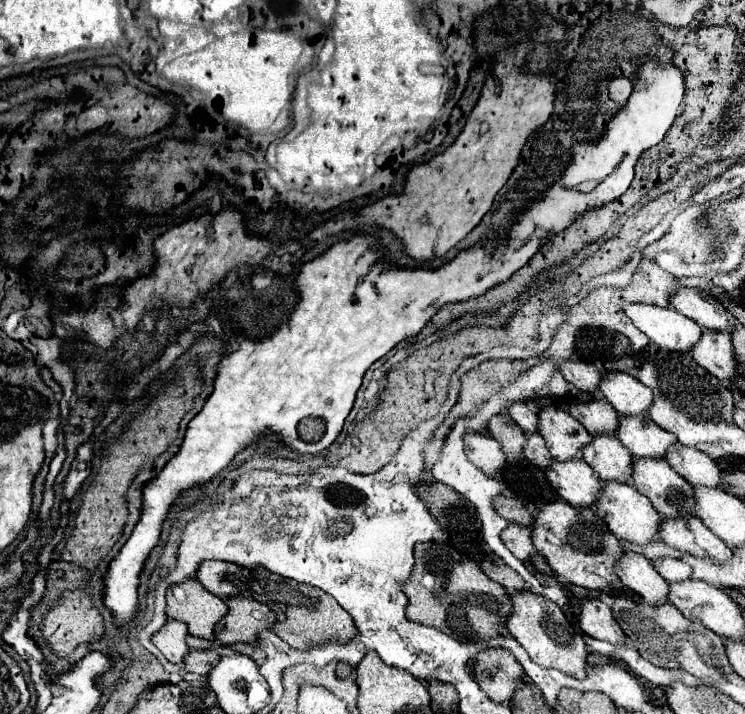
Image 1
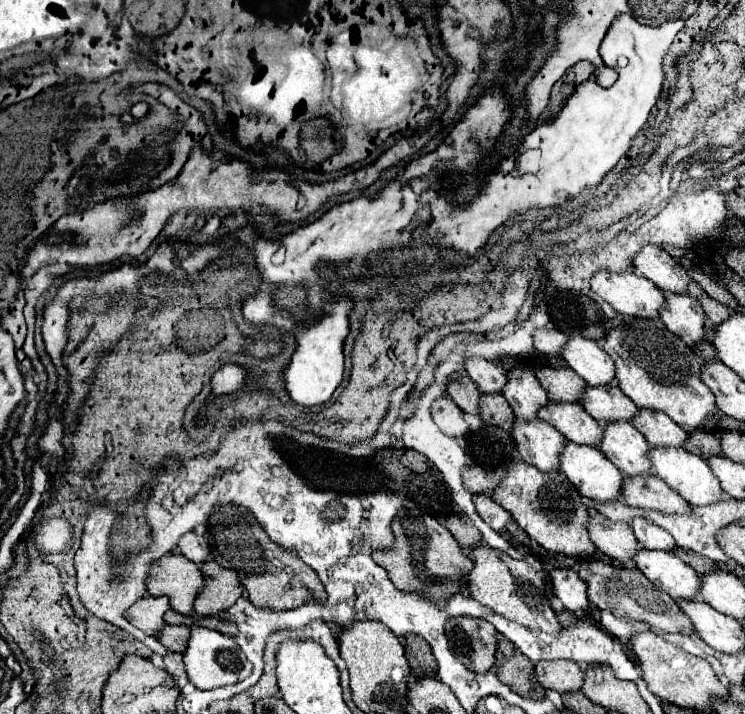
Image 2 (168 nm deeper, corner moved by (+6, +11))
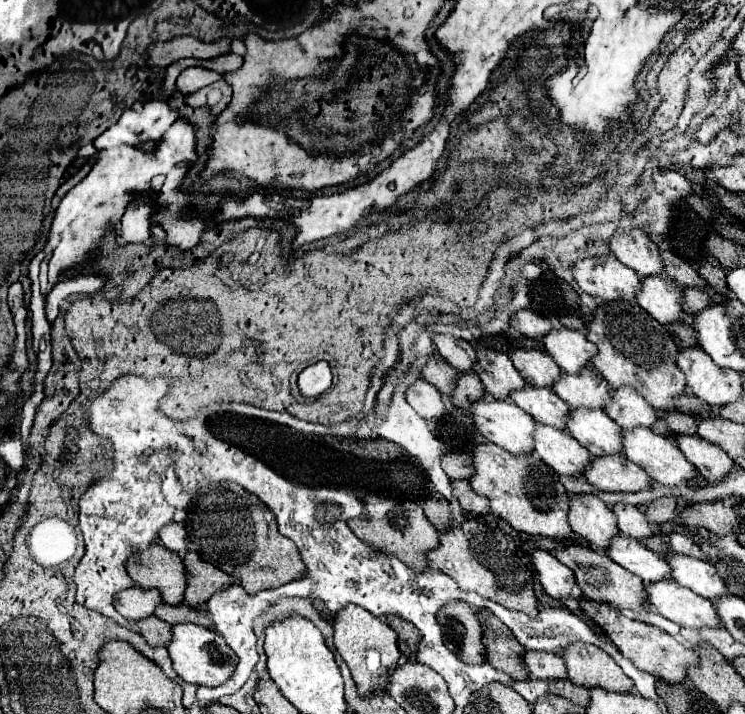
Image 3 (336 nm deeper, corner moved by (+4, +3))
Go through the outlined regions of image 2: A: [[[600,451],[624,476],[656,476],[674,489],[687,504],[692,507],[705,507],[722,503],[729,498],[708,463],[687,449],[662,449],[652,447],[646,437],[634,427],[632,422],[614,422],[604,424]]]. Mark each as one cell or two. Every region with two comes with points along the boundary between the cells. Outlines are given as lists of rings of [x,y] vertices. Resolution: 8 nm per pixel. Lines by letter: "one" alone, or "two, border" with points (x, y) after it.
A: two, border (653, 447), (649, 451), (649, 461), (656, 475)

